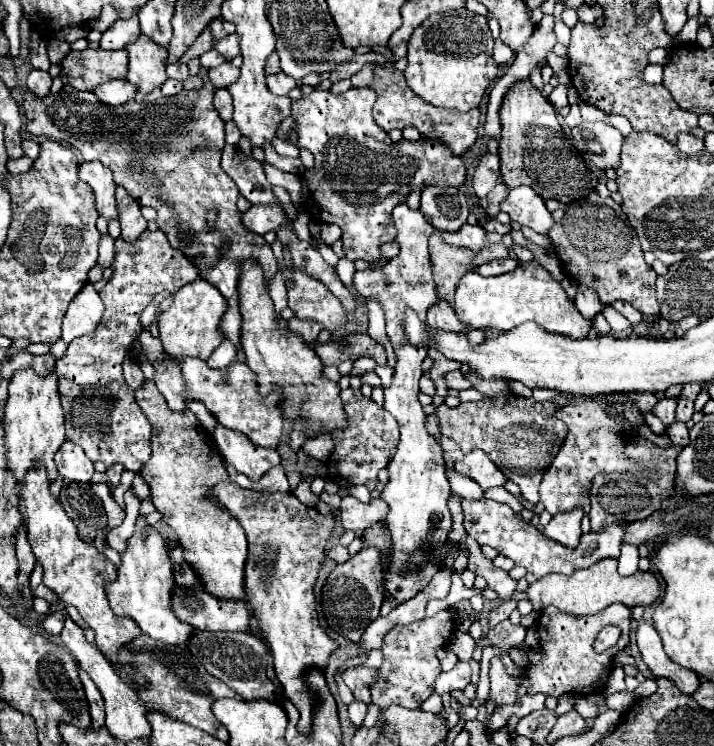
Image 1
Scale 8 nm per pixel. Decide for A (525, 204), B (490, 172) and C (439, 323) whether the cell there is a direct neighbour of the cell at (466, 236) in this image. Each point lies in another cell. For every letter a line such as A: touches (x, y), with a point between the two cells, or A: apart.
A: apart
B: apart
C: apart

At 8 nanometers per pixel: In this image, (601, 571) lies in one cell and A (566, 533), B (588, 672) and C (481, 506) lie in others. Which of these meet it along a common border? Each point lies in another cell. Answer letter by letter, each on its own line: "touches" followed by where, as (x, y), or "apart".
A: apart
B: touches (585, 615)
C: touches (577, 569)

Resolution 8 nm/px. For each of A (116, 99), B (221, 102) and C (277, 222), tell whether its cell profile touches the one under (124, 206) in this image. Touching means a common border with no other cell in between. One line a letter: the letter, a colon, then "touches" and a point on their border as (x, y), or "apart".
A: apart
B: apart
C: apart

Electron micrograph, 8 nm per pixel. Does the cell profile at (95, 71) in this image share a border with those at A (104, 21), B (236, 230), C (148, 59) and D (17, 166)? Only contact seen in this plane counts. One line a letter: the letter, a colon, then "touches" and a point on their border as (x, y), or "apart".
A: apart
B: touches (77, 89)
C: touches (128, 62)
D: apart

